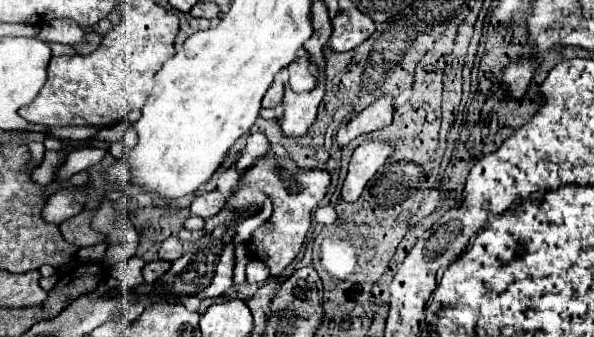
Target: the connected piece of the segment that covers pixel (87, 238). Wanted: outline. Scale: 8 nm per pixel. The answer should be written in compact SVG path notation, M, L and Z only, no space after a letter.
M83 210L81 214L63 222L59 226L63 238L77 248L89 248L89 246L95 246L95 244L103 242L103 236L89 226L91 216L93 216L93 210Z

